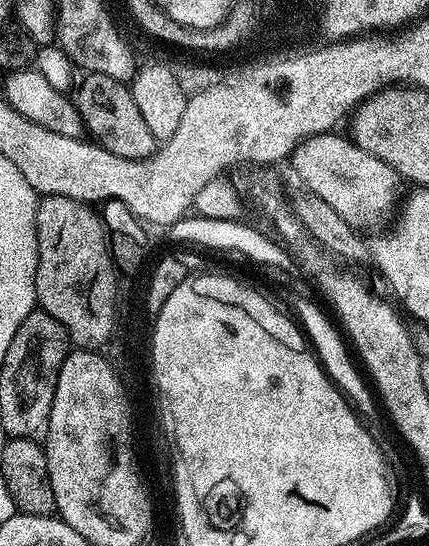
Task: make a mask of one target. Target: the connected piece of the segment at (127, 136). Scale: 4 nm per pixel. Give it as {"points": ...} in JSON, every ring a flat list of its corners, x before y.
{"points":[[90,72,84,78,86,80,82,84,80,81,75,88,77,113,81,116,84,131,102,148,111,150,111,154,132,160,153,155,155,141,147,130,147,122,143,122,143,114,135,103,132,87,118,77,98,72]]}

